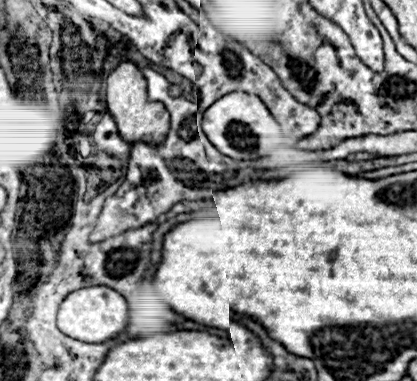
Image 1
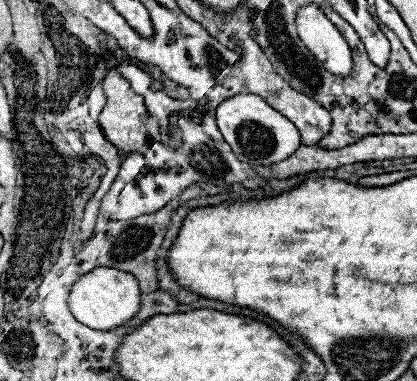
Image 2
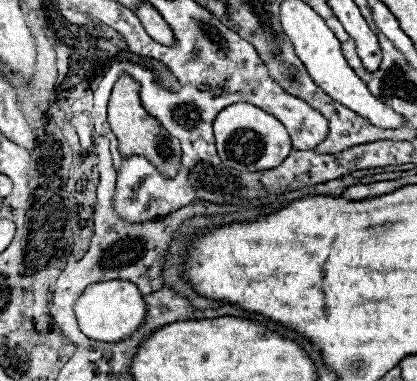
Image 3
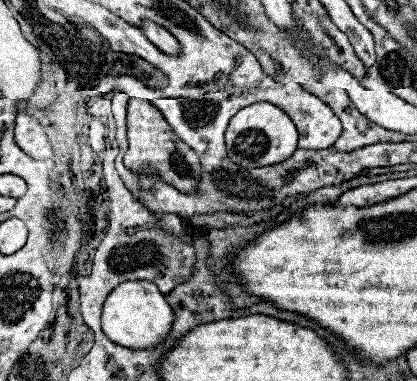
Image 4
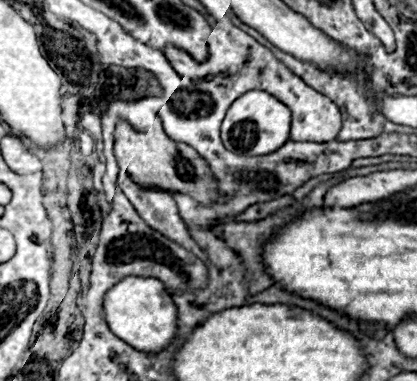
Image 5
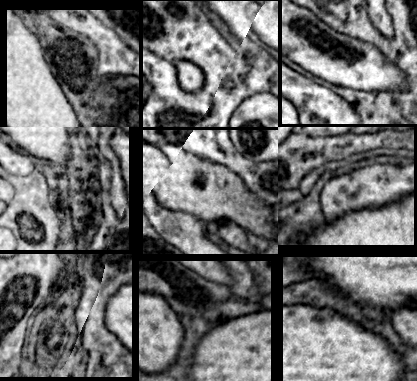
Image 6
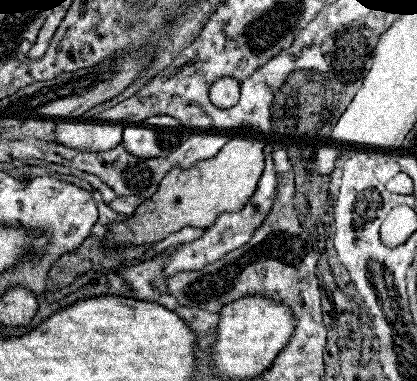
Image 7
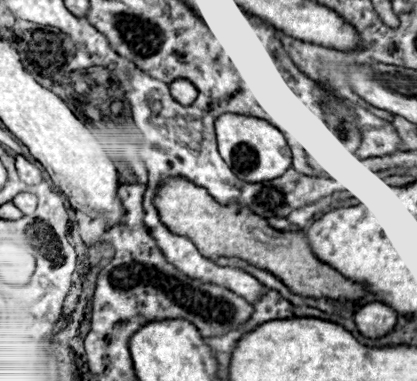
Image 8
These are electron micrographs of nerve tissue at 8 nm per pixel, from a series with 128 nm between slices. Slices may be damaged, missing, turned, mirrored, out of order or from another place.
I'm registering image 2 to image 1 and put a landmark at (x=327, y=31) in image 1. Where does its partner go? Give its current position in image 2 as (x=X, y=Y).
(x=335, y=35)

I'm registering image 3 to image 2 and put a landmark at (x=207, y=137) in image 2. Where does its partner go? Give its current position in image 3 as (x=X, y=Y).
(x=201, y=146)

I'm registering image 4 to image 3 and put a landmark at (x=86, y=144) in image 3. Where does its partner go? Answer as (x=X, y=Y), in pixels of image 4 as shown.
(x=98, y=145)

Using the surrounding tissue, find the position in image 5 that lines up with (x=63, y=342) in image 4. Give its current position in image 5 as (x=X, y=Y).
(x=56, y=332)

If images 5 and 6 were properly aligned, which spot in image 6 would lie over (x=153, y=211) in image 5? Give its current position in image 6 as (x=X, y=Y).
(x=156, y=214)

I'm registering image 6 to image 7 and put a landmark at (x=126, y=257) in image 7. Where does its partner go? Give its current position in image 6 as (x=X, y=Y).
(x=299, y=264)

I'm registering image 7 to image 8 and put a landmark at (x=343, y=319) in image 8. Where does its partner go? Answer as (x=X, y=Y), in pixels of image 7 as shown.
(x=55, y=295)

